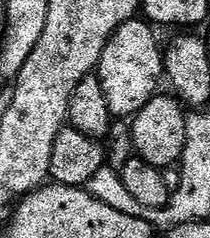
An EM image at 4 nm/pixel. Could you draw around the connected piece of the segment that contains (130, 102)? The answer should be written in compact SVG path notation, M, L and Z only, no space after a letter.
M134 19L123 23L123 27L119 27L115 35L111 35L101 56L101 62L97 64L95 76L103 83L103 95L107 95L107 107L111 107L114 118L132 118L152 97L158 96L160 89L157 88L163 85L165 72L163 45L157 42L157 37L153 32L155 32L154 26L144 19Z

